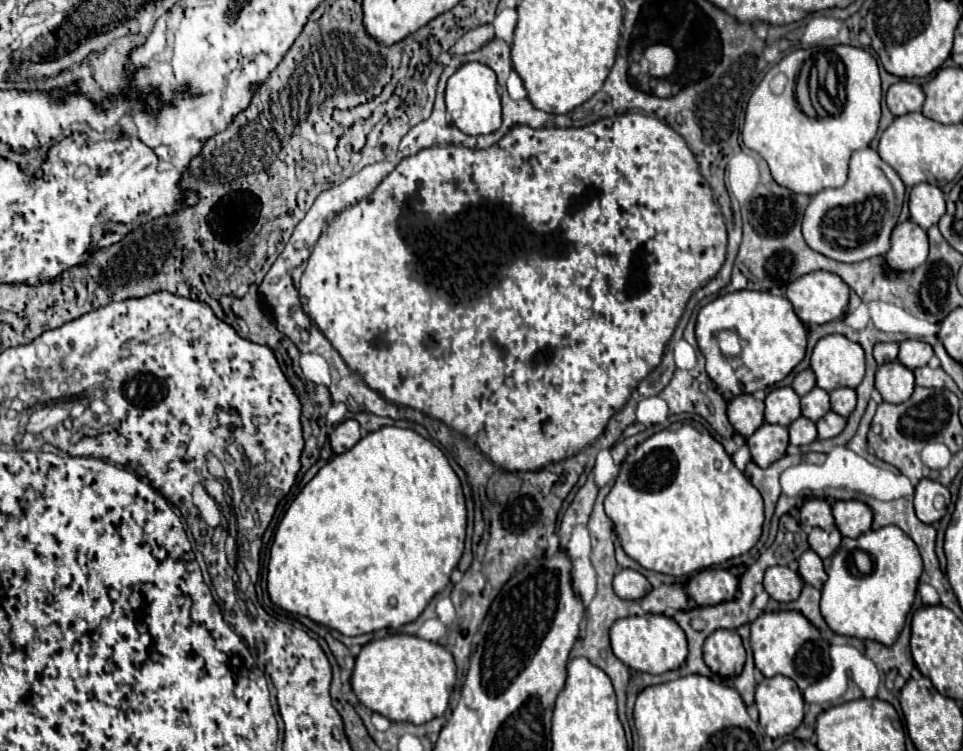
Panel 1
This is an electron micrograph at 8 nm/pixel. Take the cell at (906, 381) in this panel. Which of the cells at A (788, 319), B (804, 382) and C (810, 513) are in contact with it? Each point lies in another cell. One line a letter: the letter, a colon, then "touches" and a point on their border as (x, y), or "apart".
A: apart
B: apart
C: apart

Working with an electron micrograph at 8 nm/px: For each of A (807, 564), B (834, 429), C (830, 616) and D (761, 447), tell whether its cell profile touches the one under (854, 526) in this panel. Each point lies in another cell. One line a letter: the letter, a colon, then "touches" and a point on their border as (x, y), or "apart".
A: apart
B: apart
C: touches (857, 536)
D: apart

